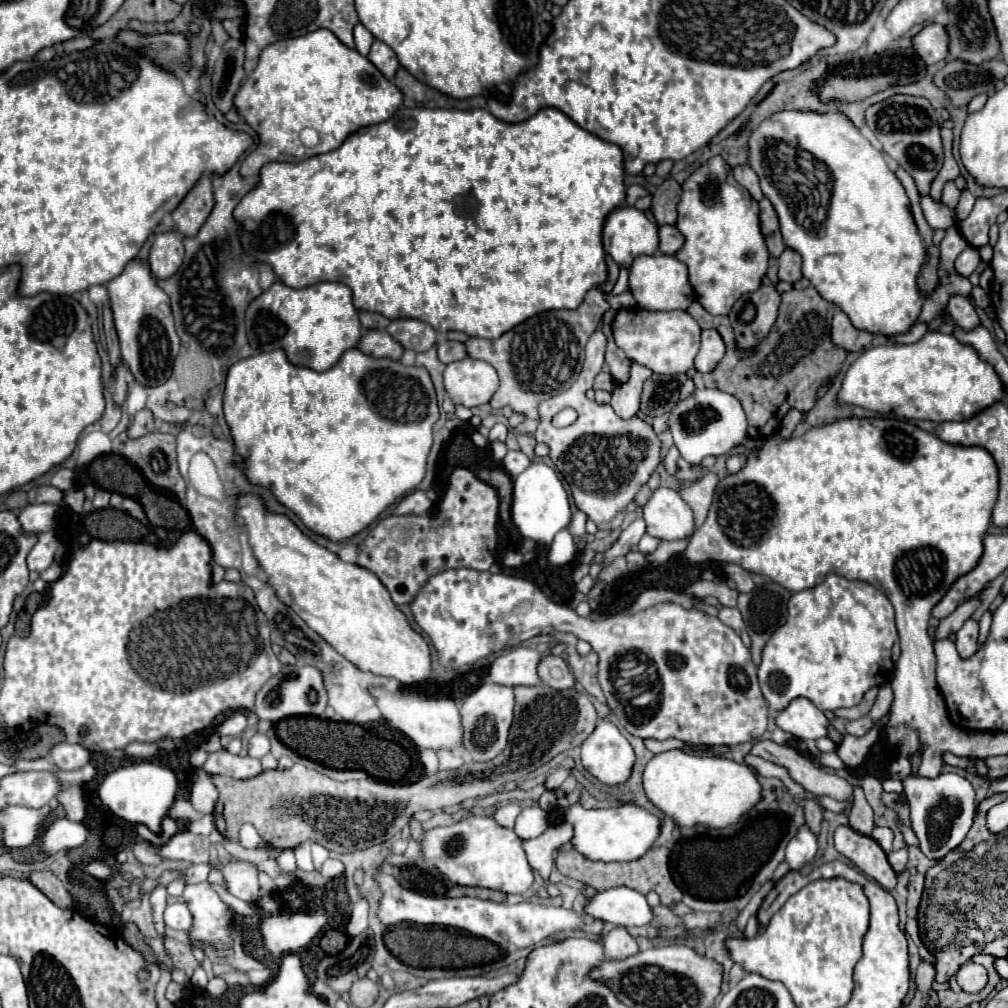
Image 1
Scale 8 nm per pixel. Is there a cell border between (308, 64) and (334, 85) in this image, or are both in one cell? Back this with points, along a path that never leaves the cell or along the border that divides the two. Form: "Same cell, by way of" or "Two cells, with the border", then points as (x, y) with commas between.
Same cell, by way of (320, 66)

